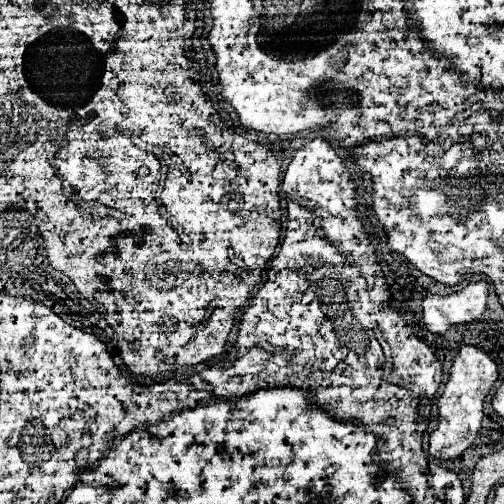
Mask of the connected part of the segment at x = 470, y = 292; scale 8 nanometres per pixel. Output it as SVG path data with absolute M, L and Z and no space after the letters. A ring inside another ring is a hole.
M478 281L452 295L424 299L424 323L430 333L444 335L452 325L480 321L486 309L488 283Z

